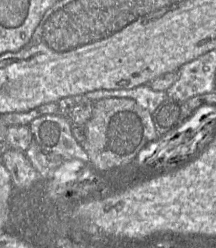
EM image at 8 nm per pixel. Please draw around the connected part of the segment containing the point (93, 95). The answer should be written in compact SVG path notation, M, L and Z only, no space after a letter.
M140 85L132 89L95 90L86 93L85 96L93 102L111 97L132 98L139 106L147 109L151 114L169 98L166 91L154 91L148 85Z

